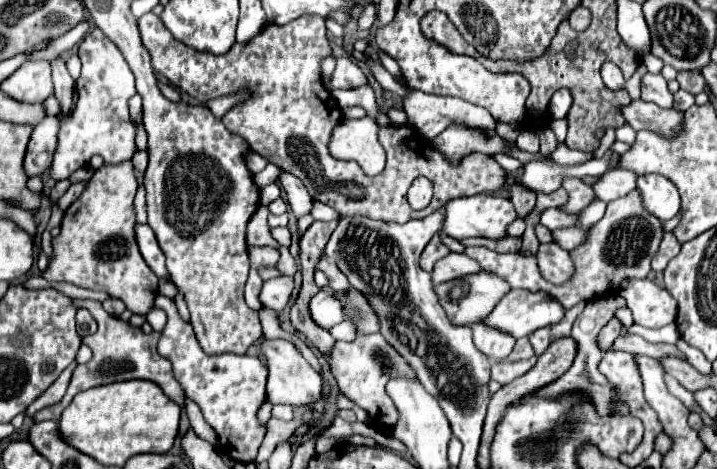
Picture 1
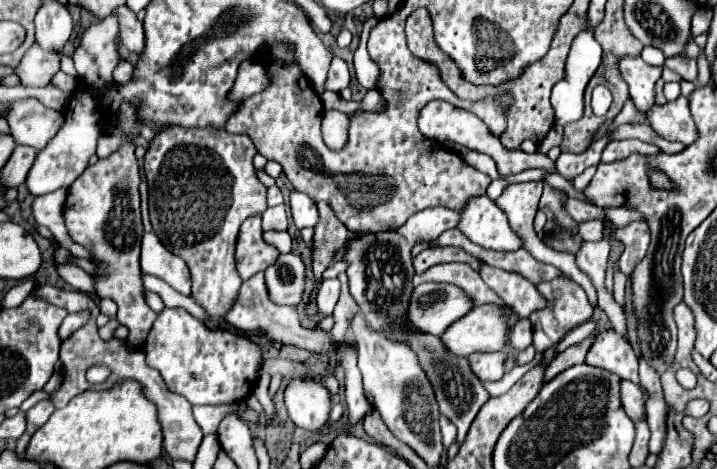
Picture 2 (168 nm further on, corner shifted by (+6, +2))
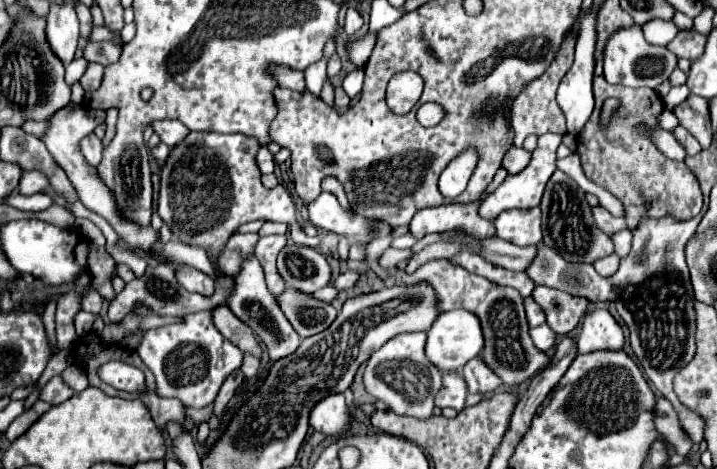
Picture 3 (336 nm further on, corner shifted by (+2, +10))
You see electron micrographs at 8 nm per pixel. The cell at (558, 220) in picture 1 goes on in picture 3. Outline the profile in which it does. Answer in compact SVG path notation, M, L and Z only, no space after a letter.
M628 230L618 232L616 236L612 236L612 242L614 242L616 254L618 254L620 258L626 258L628 252L630 252L630 246L632 246L632 232L628 232Z

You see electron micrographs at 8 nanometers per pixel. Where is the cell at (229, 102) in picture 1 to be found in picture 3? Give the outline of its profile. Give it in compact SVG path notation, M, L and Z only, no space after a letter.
M276 66L274 76L278 76L278 82L282 84L282 88L292 88L296 92L304 92L306 84L304 84L304 74L298 70L290 70L290 68L280 68Z

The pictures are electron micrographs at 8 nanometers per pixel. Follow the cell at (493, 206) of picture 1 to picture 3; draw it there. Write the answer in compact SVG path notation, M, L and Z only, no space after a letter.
M540 208L528 210L508 210L502 212L496 222L498 238L508 240L516 246L530 246L542 242L542 222L540 222Z

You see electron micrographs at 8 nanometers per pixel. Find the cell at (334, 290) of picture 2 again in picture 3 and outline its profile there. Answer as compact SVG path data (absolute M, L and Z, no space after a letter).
M346 270L338 278L334 278L334 286L338 290L346 290L346 288L352 288L358 282L358 278L360 278L358 270Z

